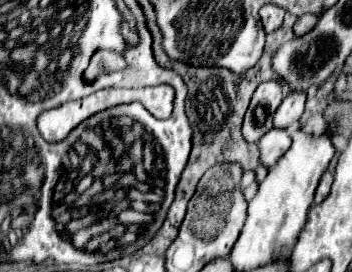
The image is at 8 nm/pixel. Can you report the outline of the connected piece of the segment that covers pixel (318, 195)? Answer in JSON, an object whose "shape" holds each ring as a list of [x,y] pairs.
{"shape":[[[329,171],[323,173],[321,181],[319,181],[319,187],[315,191],[315,203],[321,203],[327,195],[329,195],[329,189],[331,189],[331,183],[333,183],[333,175]]]}

